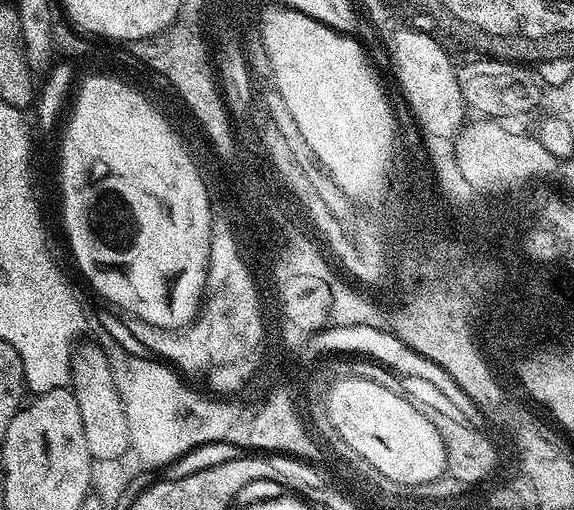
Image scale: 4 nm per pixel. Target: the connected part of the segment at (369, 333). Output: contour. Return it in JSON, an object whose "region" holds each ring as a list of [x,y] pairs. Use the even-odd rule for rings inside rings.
{"region":[[[365,325],[343,326],[342,328],[326,327],[311,335],[311,352],[314,353],[319,348],[324,350],[326,354],[356,354],[358,357],[368,358],[370,360],[372,360],[374,356],[380,356],[381,360],[386,360],[388,364],[392,365],[393,371],[396,372],[398,376],[408,378],[410,381],[412,381],[411,379],[422,380],[423,383],[430,384],[430,386],[446,400],[444,403],[451,406],[452,411],[464,418],[467,423],[474,426],[482,423],[483,417],[480,410],[471,398],[453,381],[447,370],[441,368],[432,360],[428,360],[423,354],[416,353],[415,350],[405,345],[400,338],[393,336],[390,332]]]}

